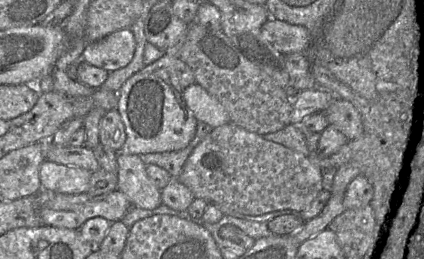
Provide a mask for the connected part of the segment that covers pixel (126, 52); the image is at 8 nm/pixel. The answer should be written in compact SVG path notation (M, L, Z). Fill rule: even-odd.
M128 27L85 45L82 60L112 72L131 62L135 47L134 34Z

